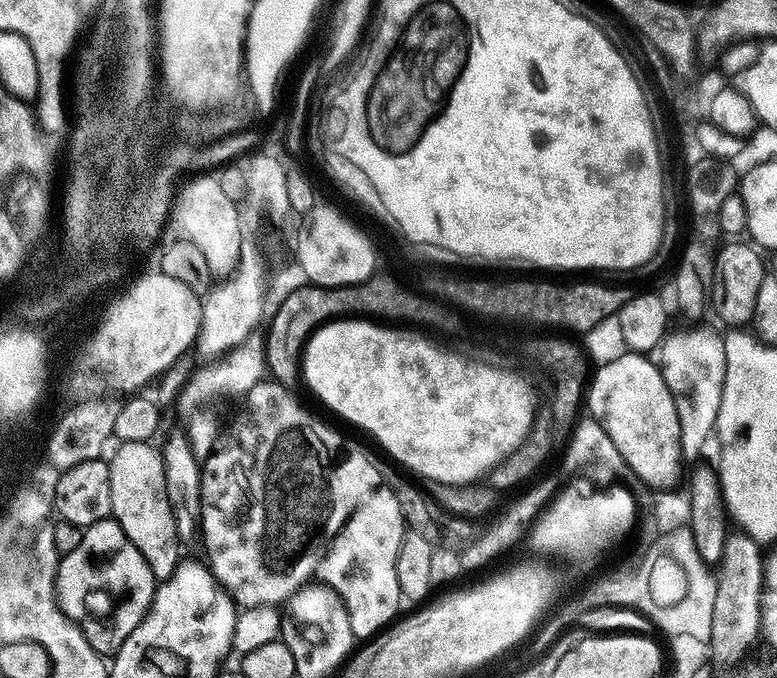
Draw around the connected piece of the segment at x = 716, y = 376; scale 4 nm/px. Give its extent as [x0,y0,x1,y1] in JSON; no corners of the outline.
[658,328,726,461]

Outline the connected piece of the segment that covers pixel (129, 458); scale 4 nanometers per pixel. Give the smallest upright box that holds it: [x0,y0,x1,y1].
[110,441,182,581]

